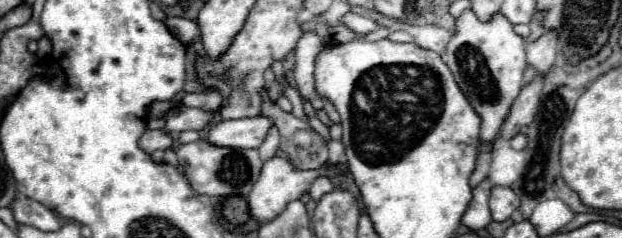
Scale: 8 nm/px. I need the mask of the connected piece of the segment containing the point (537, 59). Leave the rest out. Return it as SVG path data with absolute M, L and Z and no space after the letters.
M547 30L539 40L527 44L527 62L537 70L537 74L545 74L553 66L555 56L559 52L557 42L557 32Z

